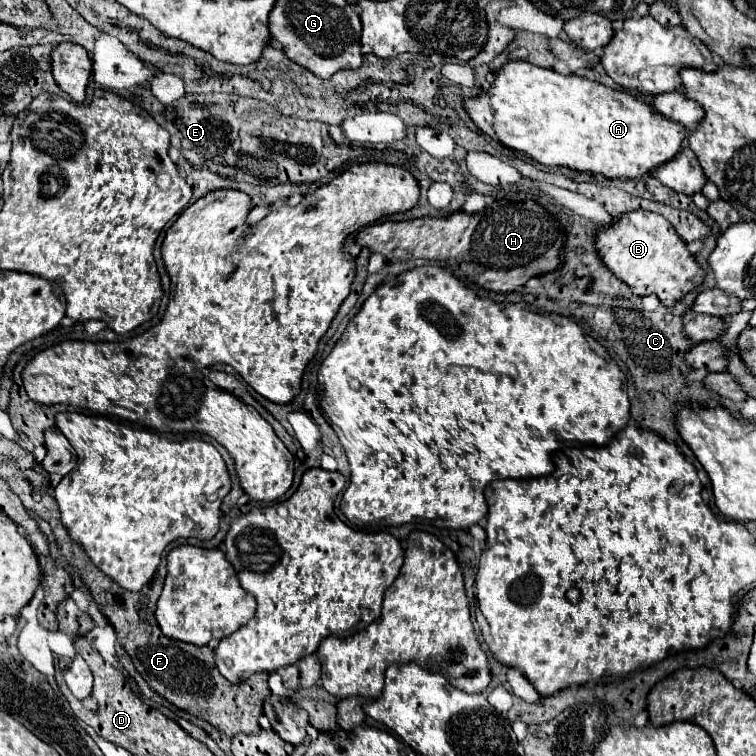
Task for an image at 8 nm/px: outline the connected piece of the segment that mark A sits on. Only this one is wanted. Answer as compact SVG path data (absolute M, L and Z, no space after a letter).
M510 62L496 72L496 80L490 90L484 90L478 98L466 100L466 110L474 124L492 140L502 142L514 152L526 154L542 166L568 166L578 172L602 174L604 178L642 178L654 172L664 162L670 162L688 136L688 130L664 118L648 102L636 96L602 86L580 76L562 76L556 70L536 68L530 62Z

